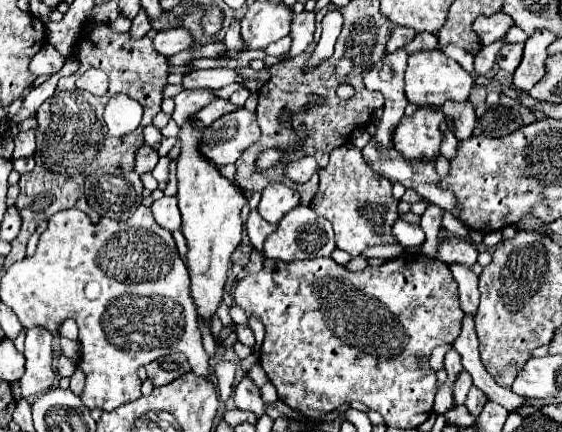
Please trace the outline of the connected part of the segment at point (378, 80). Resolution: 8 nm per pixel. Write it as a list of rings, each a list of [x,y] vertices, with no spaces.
[[[400,48],[398,52],[386,54],[380,62],[376,62],[372,70],[364,74],[366,88],[382,92],[386,98],[384,114],[376,124],[376,134],[372,136],[374,144],[380,146],[382,150],[392,146],[392,138],[390,138],[390,134],[394,132],[392,128],[396,128],[396,124],[404,116],[404,108],[408,104],[404,96],[406,60],[408,60],[408,54],[404,48]]]

